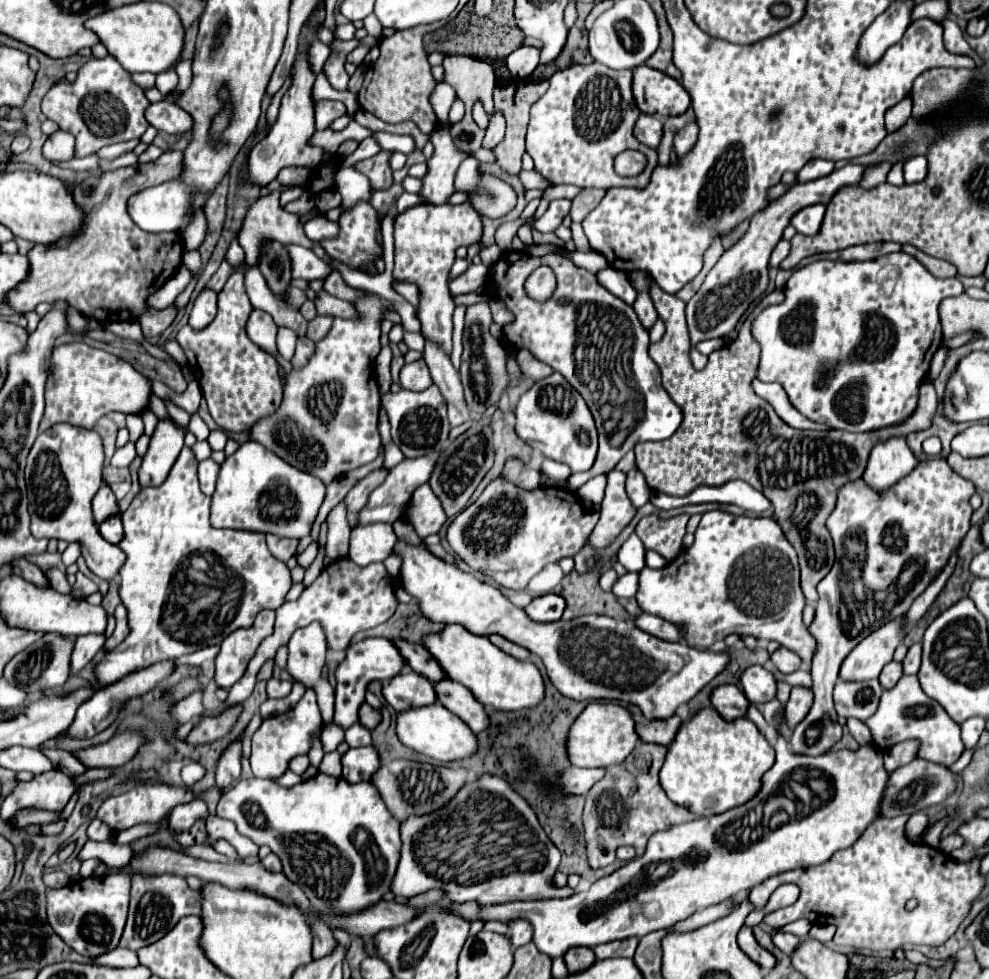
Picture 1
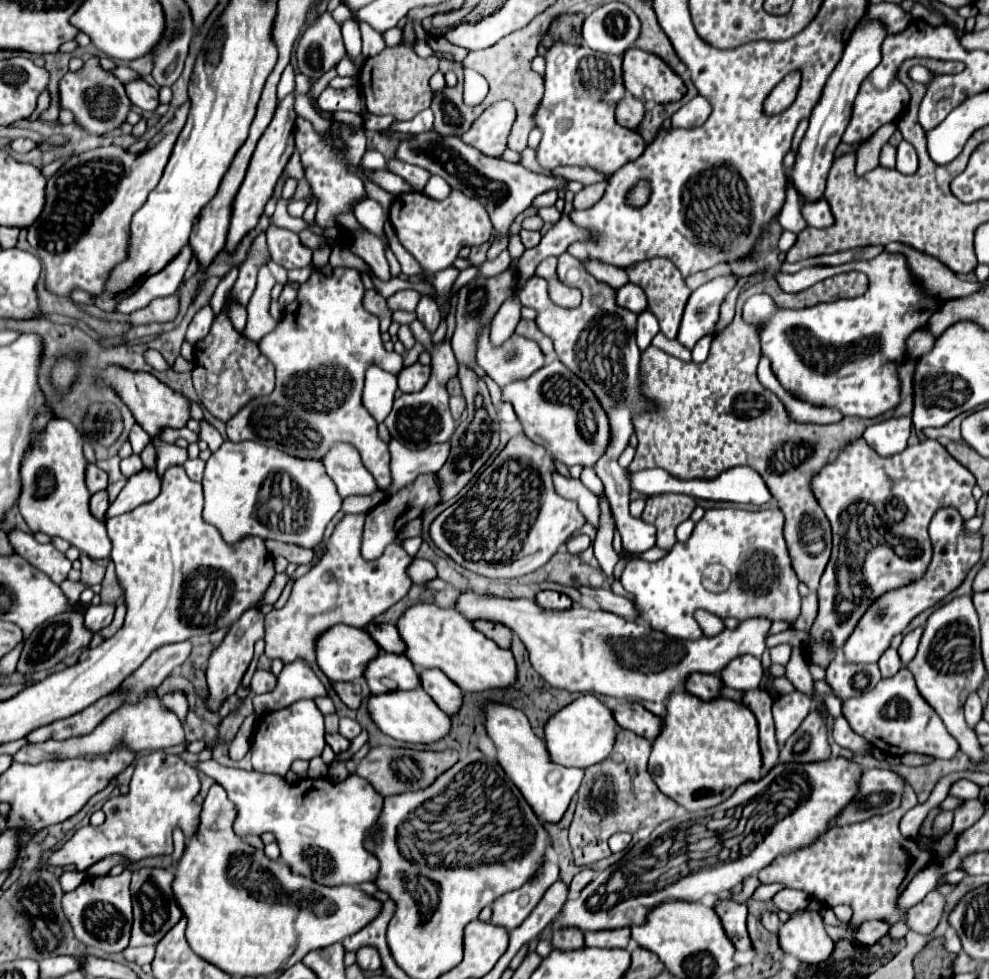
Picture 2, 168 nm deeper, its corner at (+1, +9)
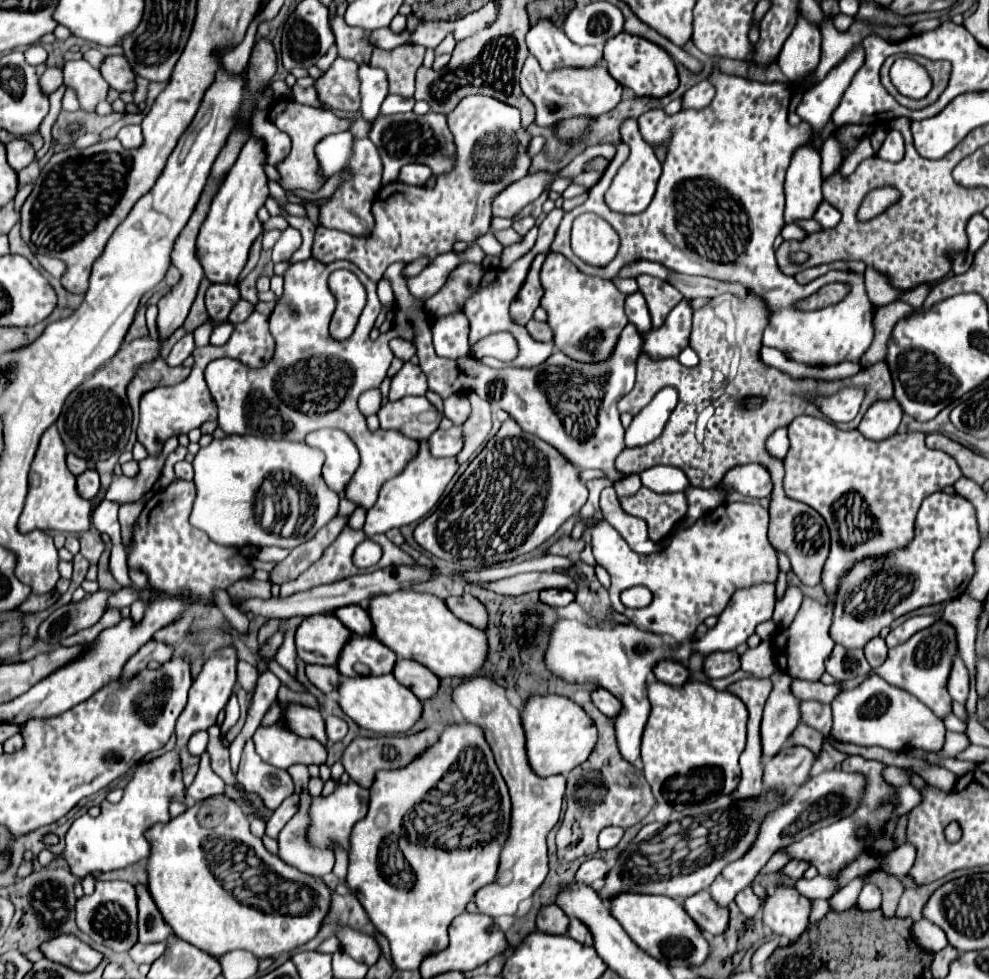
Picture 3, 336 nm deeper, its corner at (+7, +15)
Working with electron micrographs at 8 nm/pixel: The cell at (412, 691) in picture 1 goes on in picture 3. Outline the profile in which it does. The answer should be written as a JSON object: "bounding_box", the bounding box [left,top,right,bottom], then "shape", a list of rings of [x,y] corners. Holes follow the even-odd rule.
{"bounding_box":[336,634,396,676],"shape":[[[352,634],[338,656],[336,668],[338,672],[342,672],[342,676],[356,676],[352,668],[356,662],[368,666],[372,676],[380,676],[390,674],[390,668],[394,668],[396,664],[396,656],[382,642],[374,640],[374,636]]]}

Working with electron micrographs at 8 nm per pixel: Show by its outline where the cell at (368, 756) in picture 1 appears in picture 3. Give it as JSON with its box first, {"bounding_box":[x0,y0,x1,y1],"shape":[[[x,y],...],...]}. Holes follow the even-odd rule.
{"bounding_box":[282,704,326,744],"shape":[[[288,704],[288,706],[282,706],[282,722],[296,736],[316,738],[318,742],[326,744],[324,718],[320,710],[300,706],[300,704]]]}

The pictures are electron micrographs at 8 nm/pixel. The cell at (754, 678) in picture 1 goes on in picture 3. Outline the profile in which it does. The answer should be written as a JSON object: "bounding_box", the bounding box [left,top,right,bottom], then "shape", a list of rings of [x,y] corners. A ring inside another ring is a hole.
{"bounding_box":[702,650,740,680],"shape":[[[730,650],[730,652],[712,652],[704,658],[704,664],[702,664],[702,672],[710,680],[726,678],[726,676],[734,674],[738,668],[740,668],[738,654],[734,650]]]}

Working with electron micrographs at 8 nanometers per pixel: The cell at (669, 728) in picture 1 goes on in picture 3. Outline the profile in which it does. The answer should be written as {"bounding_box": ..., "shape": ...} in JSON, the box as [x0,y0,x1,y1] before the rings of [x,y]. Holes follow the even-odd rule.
{"bounding_box":[592,688,622,718],"shape":[[[596,688],[596,690],[592,692],[592,704],[594,704],[602,714],[606,714],[608,718],[618,716],[618,708],[622,708],[620,700],[616,700],[616,698],[614,698],[608,690],[604,690],[604,688]]]}

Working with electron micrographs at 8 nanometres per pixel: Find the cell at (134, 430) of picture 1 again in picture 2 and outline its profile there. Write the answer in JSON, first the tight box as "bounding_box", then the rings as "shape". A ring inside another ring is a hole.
{"bounding_box":[128,422,150,454],"shape":[[[136,422],[136,424],[132,426],[132,430],[130,430],[128,440],[130,440],[130,444],[132,444],[132,450],[134,450],[136,454],[140,454],[140,452],[142,452],[142,448],[148,444],[150,436],[148,436],[148,432],[146,432],[146,430]]]}

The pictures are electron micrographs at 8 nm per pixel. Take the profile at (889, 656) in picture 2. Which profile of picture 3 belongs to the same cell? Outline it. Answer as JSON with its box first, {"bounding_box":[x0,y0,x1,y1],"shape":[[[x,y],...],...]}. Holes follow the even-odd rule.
{"bounding_box":[864,636,886,668],"shape":[[[876,636],[874,640],[870,640],[866,646],[864,646],[864,656],[868,660],[868,664],[872,668],[878,668],[878,664],[882,664],[882,660],[886,660],[886,644],[880,636]]]}

